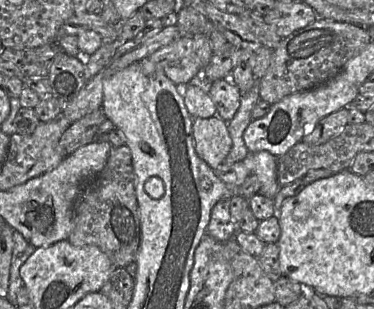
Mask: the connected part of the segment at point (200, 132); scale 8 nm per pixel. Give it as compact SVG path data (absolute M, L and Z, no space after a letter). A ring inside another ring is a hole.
M217 115L194 118L193 136L197 155L215 171L224 163L232 147L227 122Z

